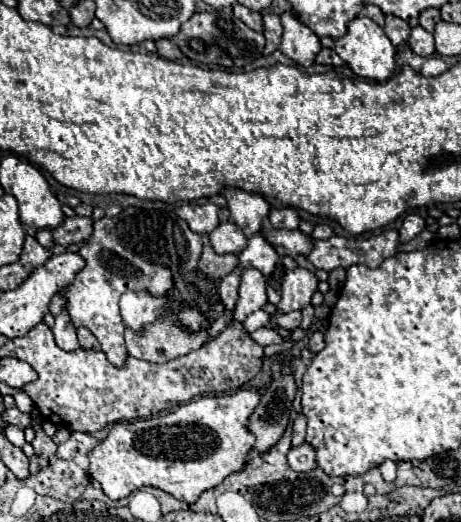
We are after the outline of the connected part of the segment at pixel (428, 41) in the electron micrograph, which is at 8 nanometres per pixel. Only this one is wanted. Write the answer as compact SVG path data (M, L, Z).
M420 26L412 28L408 44L418 56L424 56L424 58L428 58L428 56L432 56L436 52L434 36L430 32L426 32L424 28L420 28Z

